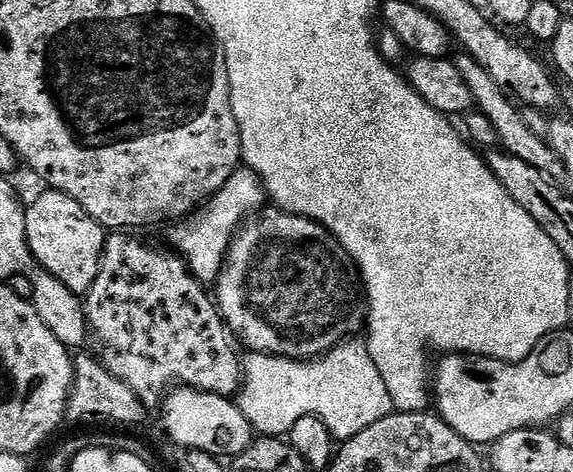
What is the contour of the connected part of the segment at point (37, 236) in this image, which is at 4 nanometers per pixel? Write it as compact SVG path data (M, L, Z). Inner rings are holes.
M47 189L34 203L25 207L26 239L35 263L47 270L60 284L64 284L74 294L86 295L92 288L100 272L100 260L106 247L108 231L72 196L62 194L59 190Z

